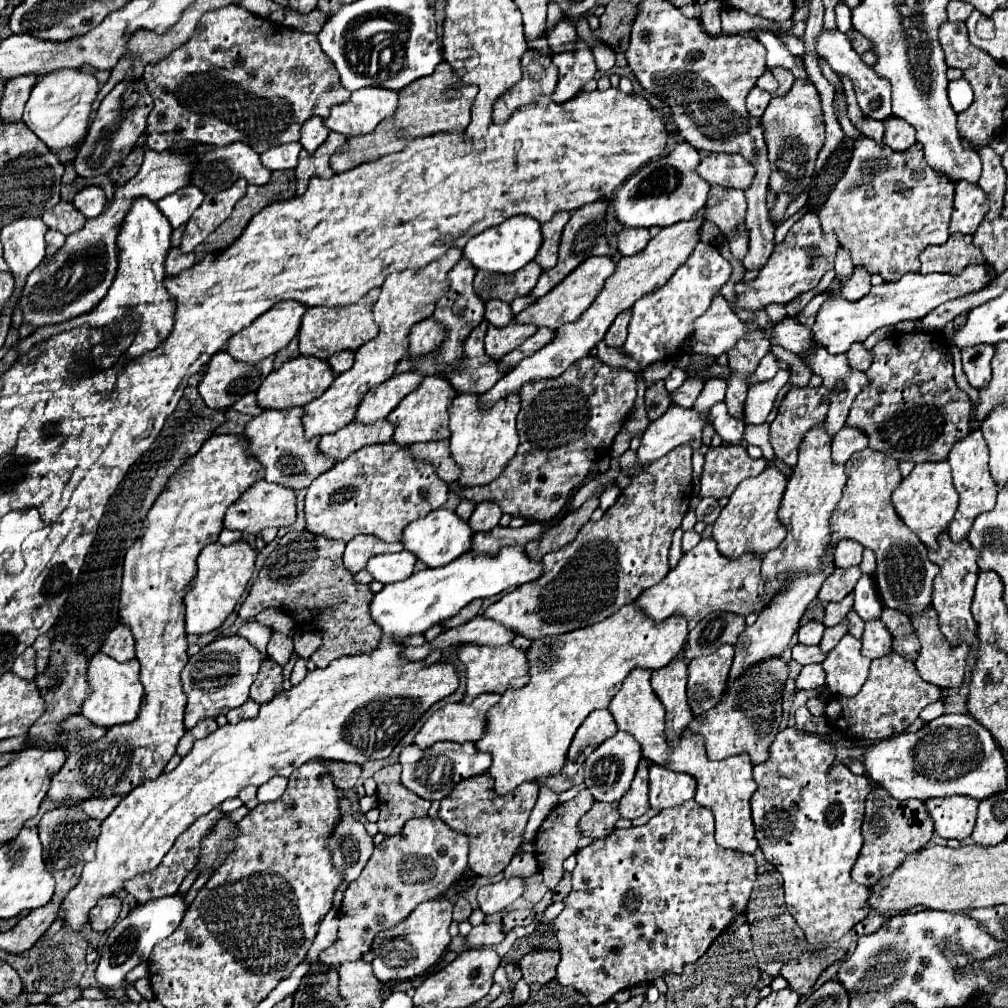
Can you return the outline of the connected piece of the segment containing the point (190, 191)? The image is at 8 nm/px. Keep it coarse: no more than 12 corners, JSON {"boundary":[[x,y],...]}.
{"boundary":[[189,185],[163,197],[157,207],[173,229],[187,223],[205,195]]}

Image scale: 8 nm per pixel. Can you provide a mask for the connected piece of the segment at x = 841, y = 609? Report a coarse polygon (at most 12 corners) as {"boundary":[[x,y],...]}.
{"boundary":[[849,593],[839,603],[825,607],[825,627],[835,627],[853,609],[853,595]]}

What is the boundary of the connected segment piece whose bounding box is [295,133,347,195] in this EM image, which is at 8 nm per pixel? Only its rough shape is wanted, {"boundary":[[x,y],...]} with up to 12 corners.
{"boundary":[[329,133],[315,151],[305,149],[295,167],[297,195],[311,177],[329,179],[329,157],[345,145],[341,133]]}

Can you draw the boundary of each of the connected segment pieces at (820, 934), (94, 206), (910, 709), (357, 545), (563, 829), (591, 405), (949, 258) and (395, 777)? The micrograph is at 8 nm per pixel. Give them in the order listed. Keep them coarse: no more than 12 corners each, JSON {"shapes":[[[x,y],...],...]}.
{"shapes":[[[783,729],[755,839],[811,945],[867,917],[851,879],[871,783]],[[95,185],[81,189],[73,207],[87,219],[101,215],[107,199]],[[913,661],[871,663],[859,695],[833,697],[827,721],[851,739],[903,733],[941,689]],[[371,535],[347,543],[343,561],[351,573],[365,569],[371,557],[399,553],[403,543]],[[589,789],[557,805],[535,847],[545,885],[555,889],[563,861],[575,855],[581,815],[593,807]],[[595,355],[523,383],[521,443],[453,489],[549,523],[609,453],[637,375]],[[971,235],[921,253],[921,273],[957,275],[971,263],[985,263]],[[399,763],[373,779],[387,837],[409,819],[427,815],[431,801],[403,787]]]}

